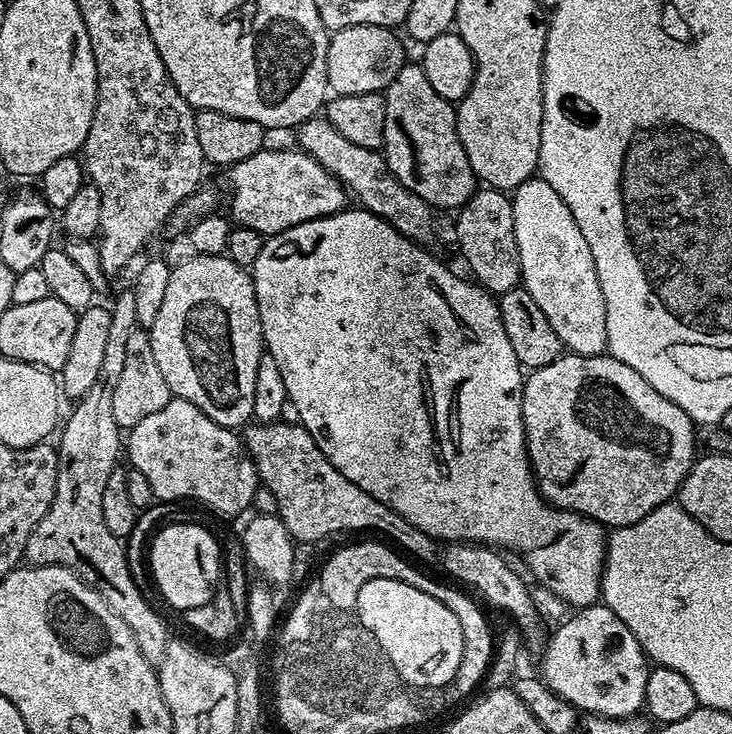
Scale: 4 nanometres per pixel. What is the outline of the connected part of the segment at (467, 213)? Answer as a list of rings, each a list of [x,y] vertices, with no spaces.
[[[481,187],[455,216],[456,244],[473,272],[475,283],[493,294],[521,287],[518,242],[514,242],[514,210],[509,193],[498,188]]]

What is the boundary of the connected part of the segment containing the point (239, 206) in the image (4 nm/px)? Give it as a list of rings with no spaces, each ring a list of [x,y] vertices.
[[[265,146],[258,154],[250,154],[250,158],[227,169],[227,211],[239,227],[249,228],[267,238],[290,230],[290,226],[333,216],[349,207],[350,196],[341,180],[327,172],[307,152],[295,151]]]

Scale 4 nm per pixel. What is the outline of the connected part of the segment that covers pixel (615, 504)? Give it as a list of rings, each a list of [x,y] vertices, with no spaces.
[[[562,354],[554,362],[541,368],[533,368],[525,375],[524,393],[522,394],[522,422],[524,423],[524,441],[528,447],[528,462],[532,466],[532,474],[536,477],[536,486],[541,496],[554,508],[565,508],[567,512],[577,512],[580,516],[588,516],[603,524],[605,529],[615,530],[625,528],[631,524],[642,522],[650,510],[658,510],[658,506],[669,503],[679,493],[680,484],[686,474],[692,469],[693,460],[697,459],[696,432],[697,425],[682,410],[682,406],[674,406],[670,398],[662,398],[638,370],[626,366],[626,362],[618,362],[618,358],[609,356],[578,356],[575,354]]]

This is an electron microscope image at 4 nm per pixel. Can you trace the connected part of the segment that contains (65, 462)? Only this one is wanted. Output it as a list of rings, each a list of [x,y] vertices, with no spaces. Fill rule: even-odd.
[[[131,290],[118,293],[116,301],[110,304],[110,311],[112,317],[106,334],[106,355],[98,369],[98,382],[94,382],[94,386],[75,401],[73,408],[76,409],[69,416],[67,413],[59,429],[60,465],[54,502],[46,518],[34,526],[34,534],[30,534],[26,542],[24,560],[32,566],[57,564],[85,580],[103,598],[106,606],[110,606],[110,610],[130,626],[130,634],[134,634],[142,658],[153,666],[159,666],[168,649],[170,633],[163,618],[140,593],[128,569],[125,545],[106,530],[106,521],[102,518],[102,490],[106,490],[106,478],[110,478],[118,466],[119,460],[116,459],[122,456],[122,430],[118,422],[114,422],[114,386],[118,386],[118,374],[122,374],[122,365],[126,363],[126,342],[138,326]]]

